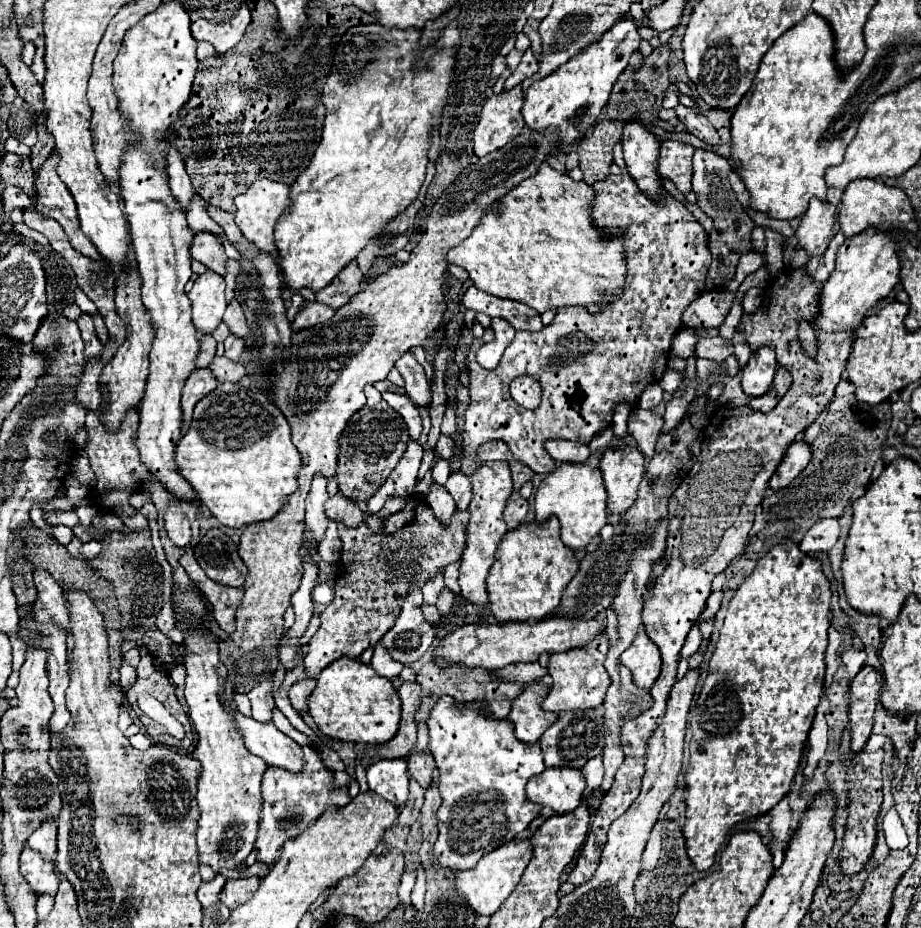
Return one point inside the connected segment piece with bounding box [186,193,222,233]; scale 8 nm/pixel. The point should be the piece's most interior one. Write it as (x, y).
(198, 219)

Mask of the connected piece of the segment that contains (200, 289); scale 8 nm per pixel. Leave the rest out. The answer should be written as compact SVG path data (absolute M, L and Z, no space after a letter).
M214 271L202 273L194 281L194 287L188 293L188 299L192 303L194 327L202 333L212 333L222 321L222 315L226 311L224 277Z

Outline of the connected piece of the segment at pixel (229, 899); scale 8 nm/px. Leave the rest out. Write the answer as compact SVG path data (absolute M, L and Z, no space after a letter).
M244 877L244 879L228 879L222 893L220 893L220 899L226 907L230 909L236 909L238 905L244 905L256 891L258 891L258 885L262 883L260 877Z

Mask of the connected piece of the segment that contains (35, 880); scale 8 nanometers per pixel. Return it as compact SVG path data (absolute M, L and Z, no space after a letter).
M30 847L22 849L20 855L20 871L24 879L30 883L32 891L40 895L54 895L58 889L58 871L56 865L44 861L38 853L34 853Z

